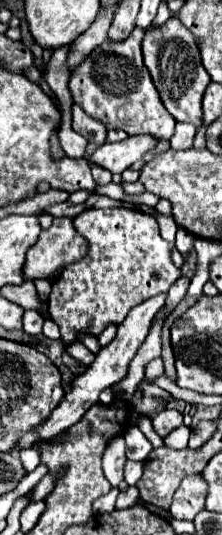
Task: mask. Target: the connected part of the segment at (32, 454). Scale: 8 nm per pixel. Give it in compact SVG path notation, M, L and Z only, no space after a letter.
M38 447L36 449L24 449L20 453L20 459L22 459L26 471L34 471L40 465L40 449Z

